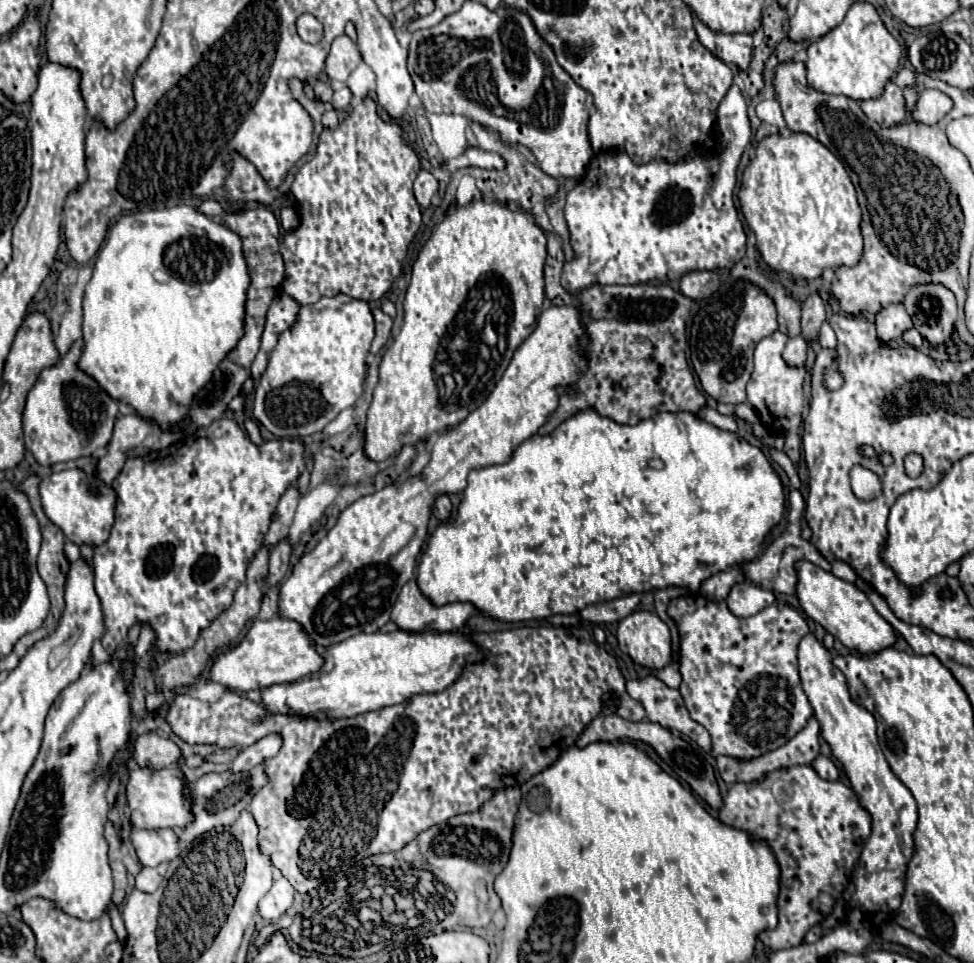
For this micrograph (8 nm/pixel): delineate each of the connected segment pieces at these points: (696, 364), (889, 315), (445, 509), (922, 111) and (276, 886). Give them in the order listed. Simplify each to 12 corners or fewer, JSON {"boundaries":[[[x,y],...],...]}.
{"boundaries":[[[737,281],[705,299],[691,365],[717,403],[739,405],[775,303]],[[889,305],[877,315],[881,341],[901,339],[911,329],[903,305]],[[447,495],[437,497],[433,515],[439,521],[451,517],[451,507]],[[941,91],[922,92],[913,121],[935,125],[953,107]],[[281,877],[259,903],[259,915],[277,921],[293,903],[293,887]]]}

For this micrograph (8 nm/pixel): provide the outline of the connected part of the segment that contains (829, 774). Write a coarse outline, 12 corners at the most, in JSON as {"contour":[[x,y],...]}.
{"contour":[[815,757],[811,763],[823,779],[837,781],[839,771],[831,759]]}

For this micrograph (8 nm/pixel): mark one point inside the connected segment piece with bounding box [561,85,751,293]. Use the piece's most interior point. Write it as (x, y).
(629, 223)

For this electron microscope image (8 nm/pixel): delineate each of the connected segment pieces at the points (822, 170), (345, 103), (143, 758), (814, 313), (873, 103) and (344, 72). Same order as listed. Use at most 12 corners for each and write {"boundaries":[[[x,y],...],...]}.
{"boundaries":[[[769,135],[739,201],[773,271],[817,279],[863,255],[843,163]],[[349,87],[335,89],[331,105],[345,111],[351,103]],[[147,733],[135,741],[139,767],[165,769],[179,763],[171,739]],[[809,295],[801,305],[801,335],[817,339],[825,303]],[[893,81],[879,99],[861,101],[871,121],[895,127],[907,121],[903,89]],[[345,33],[335,37],[325,63],[327,75],[347,81],[361,55]]]}

